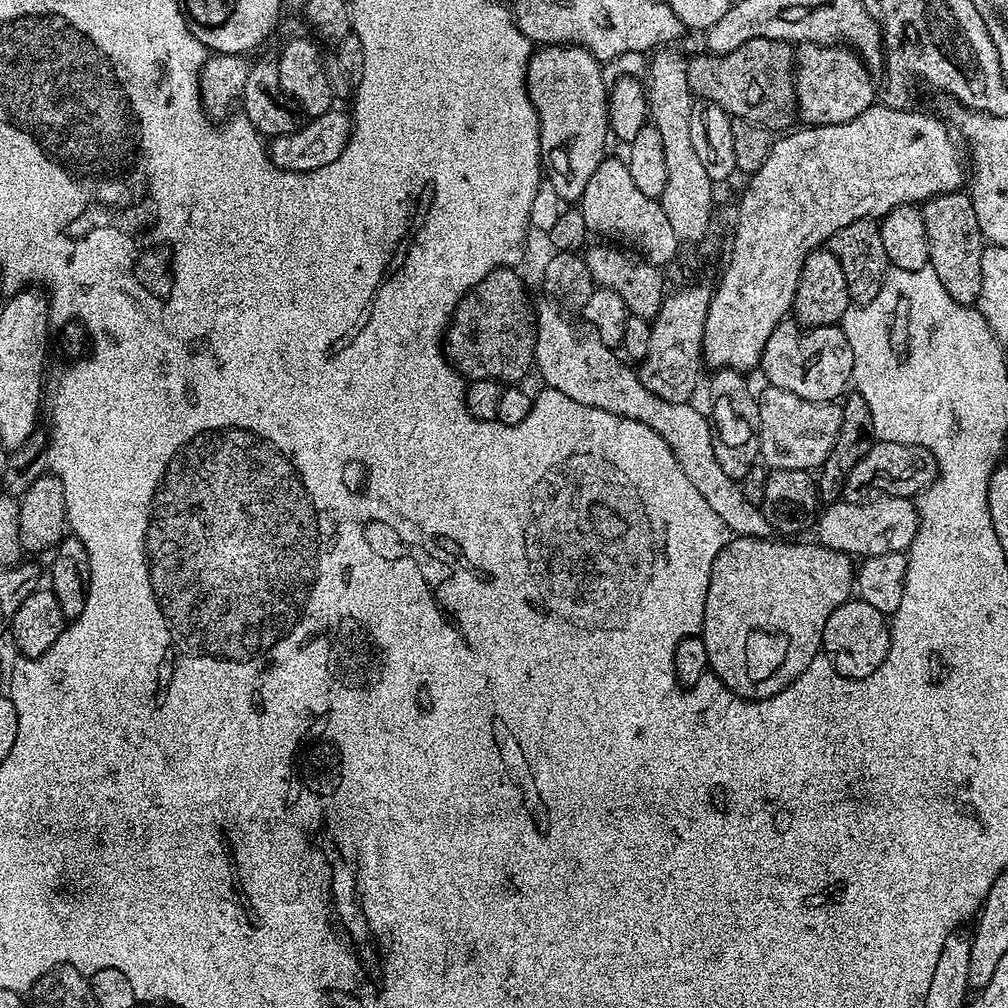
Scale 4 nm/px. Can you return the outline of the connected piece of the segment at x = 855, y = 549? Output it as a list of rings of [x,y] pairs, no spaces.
[[[877,495],[863,502],[841,498],[831,501],[825,508],[828,509],[819,513],[814,524],[815,539],[825,548],[844,552],[853,558],[867,558],[874,554],[891,552],[907,553],[908,547],[916,539],[916,528],[920,524],[916,505],[907,496]]]

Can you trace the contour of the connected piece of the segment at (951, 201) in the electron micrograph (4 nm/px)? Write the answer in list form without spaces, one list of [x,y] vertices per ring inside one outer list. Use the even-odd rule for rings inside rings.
[[[967,191],[944,192],[923,201],[922,211],[926,222],[926,236],[930,246],[928,263],[938,274],[946,294],[954,302],[972,306],[980,299],[984,285],[984,249],[986,241],[978,226],[978,214],[974,214],[971,195]]]

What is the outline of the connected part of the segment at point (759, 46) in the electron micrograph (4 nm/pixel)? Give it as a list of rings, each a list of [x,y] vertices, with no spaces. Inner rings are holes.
[[[754,38],[750,42],[742,42],[738,50],[730,50],[730,54],[714,56],[703,54],[689,59],[688,84],[693,93],[701,101],[716,104],[724,112],[737,120],[749,120],[762,128],[788,130],[793,127],[792,119],[798,116],[796,104],[796,74],[794,71],[794,48],[787,40],[771,40],[770,38]]]

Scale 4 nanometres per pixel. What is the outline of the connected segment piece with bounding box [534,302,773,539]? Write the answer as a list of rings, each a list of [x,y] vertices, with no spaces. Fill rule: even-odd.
[[[547,303],[534,312],[534,368],[552,388],[551,391],[566,394],[574,402],[606,410],[626,420],[638,421],[654,430],[670,446],[686,478],[718,514],[727,531],[736,536],[767,539],[773,531],[764,513],[742,496],[739,483],[726,474],[714,455],[712,428],[707,415],[694,408],[693,403],[672,403],[658,398],[645,388],[639,373],[629,363],[623,359],[620,361],[612,353],[615,351],[609,345],[592,334],[580,336],[579,330],[564,320],[565,313],[555,303]]]

